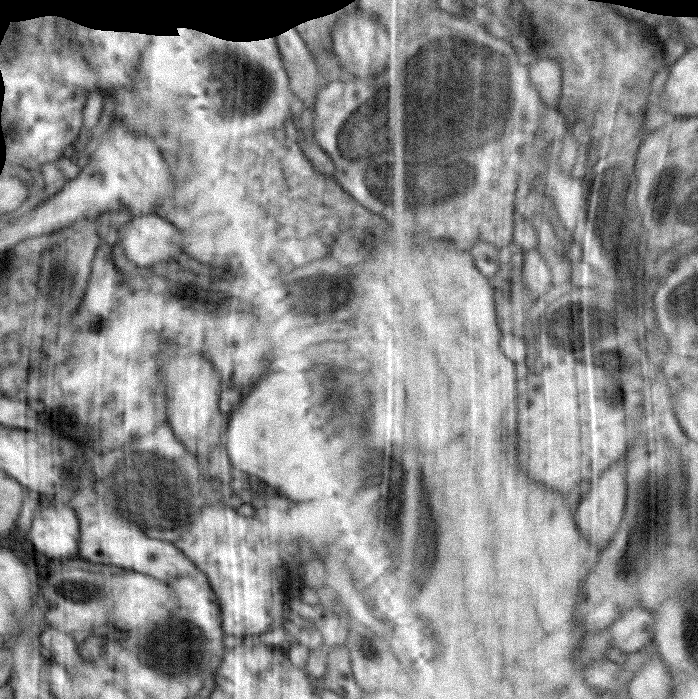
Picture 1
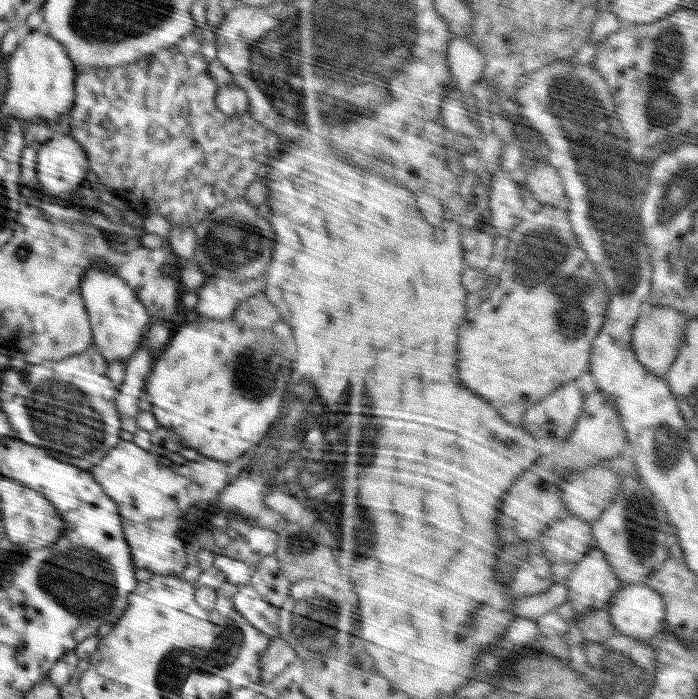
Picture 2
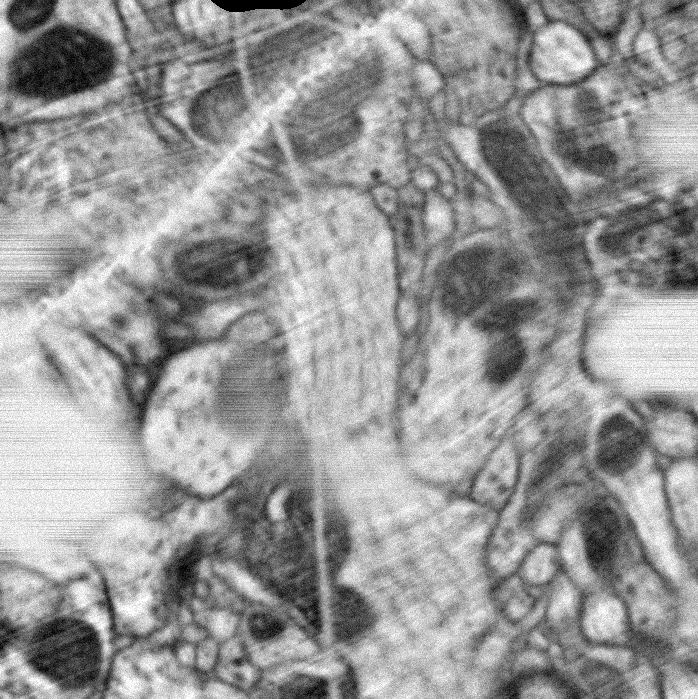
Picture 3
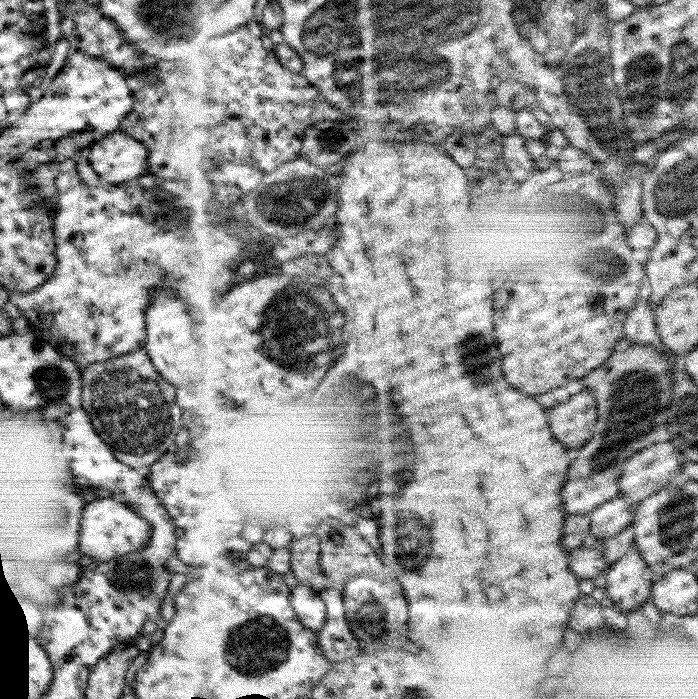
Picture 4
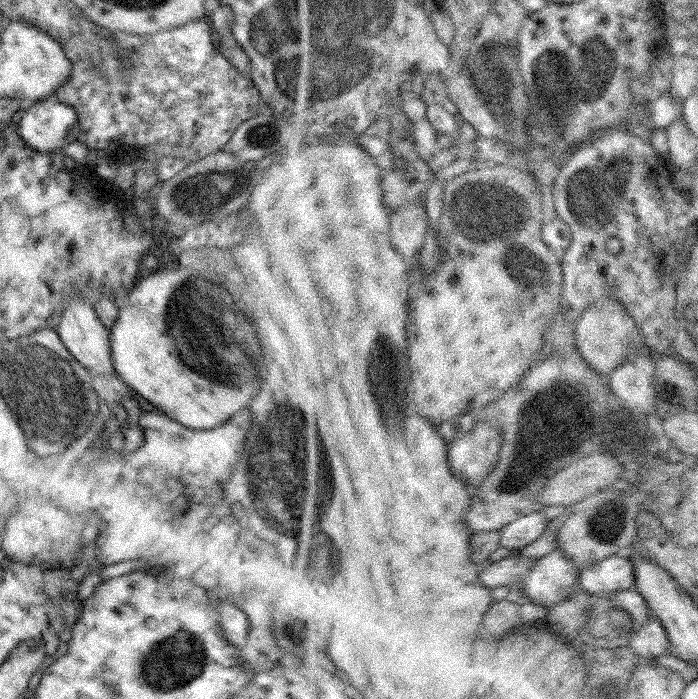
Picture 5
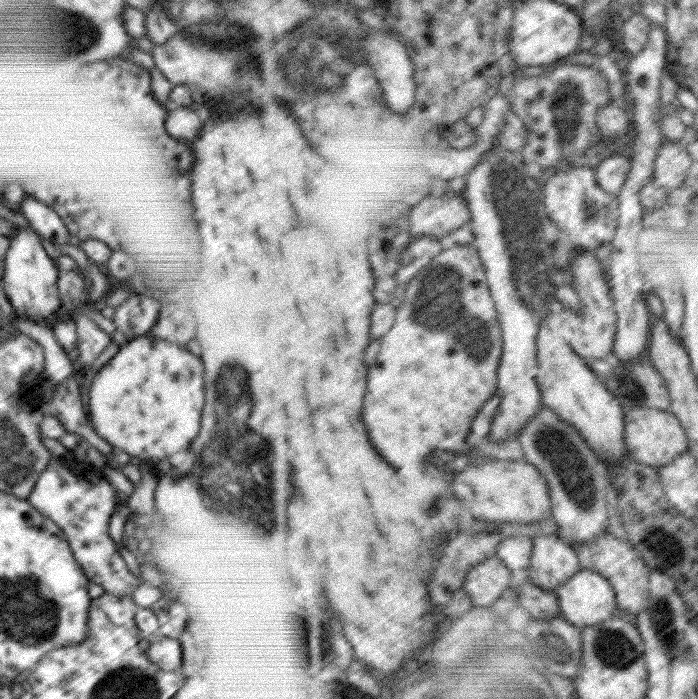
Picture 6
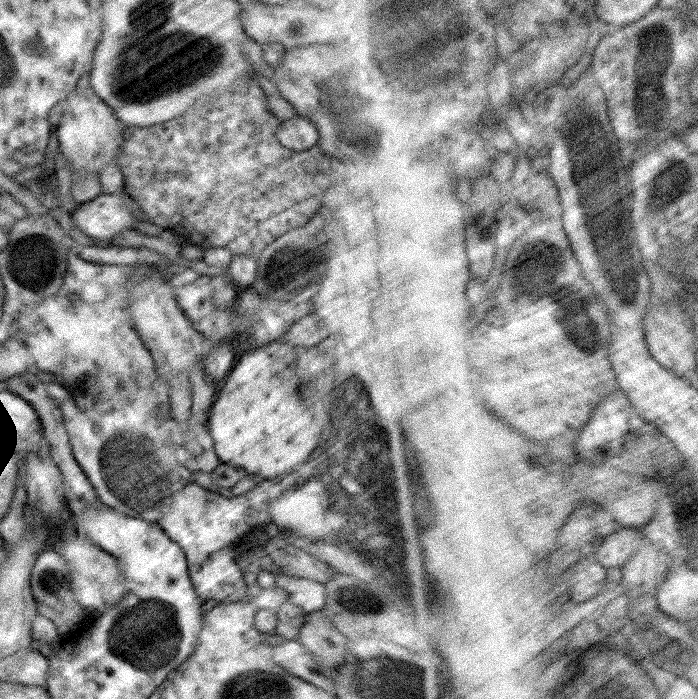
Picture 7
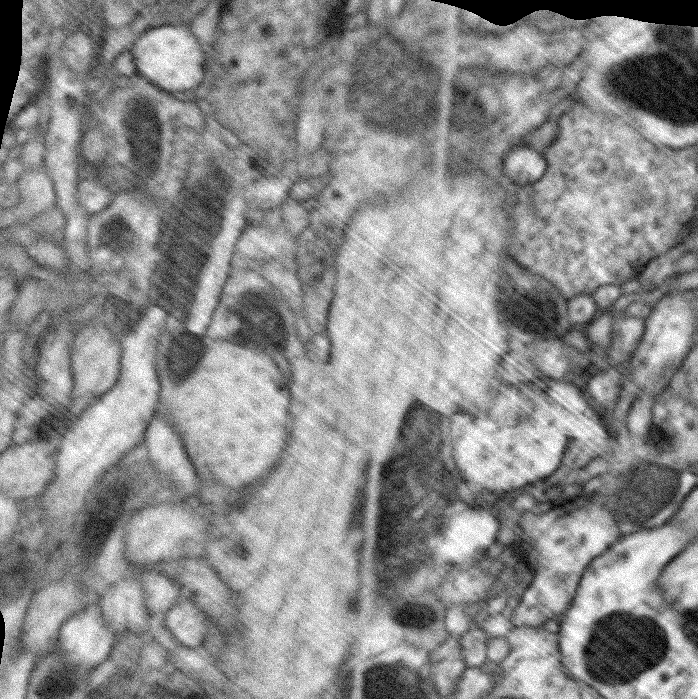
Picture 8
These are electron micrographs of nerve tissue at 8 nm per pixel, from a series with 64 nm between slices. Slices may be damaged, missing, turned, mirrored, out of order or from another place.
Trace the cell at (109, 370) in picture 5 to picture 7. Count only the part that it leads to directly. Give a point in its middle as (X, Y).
(177, 351)

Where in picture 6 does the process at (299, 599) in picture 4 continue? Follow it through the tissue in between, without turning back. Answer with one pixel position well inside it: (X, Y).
(167, 653)

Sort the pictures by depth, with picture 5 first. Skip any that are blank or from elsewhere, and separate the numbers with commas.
5, 4, 1, 3, 2, 7, 8, 6

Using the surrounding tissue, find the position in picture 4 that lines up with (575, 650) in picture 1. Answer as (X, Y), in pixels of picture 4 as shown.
(554, 538)

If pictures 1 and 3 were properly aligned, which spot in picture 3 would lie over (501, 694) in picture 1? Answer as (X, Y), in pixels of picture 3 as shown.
(441, 640)

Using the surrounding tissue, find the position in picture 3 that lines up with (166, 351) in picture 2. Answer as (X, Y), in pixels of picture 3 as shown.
(151, 392)

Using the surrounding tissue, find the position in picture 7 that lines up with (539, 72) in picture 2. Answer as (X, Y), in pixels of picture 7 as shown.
(549, 89)

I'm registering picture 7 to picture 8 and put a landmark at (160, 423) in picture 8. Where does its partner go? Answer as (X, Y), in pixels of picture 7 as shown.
(611, 393)

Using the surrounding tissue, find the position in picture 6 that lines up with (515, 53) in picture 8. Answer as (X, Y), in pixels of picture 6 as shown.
(200, 12)

